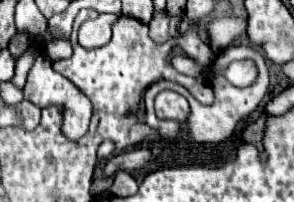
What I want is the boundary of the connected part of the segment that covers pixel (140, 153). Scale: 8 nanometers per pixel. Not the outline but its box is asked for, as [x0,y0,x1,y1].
[104,148,150,176]

